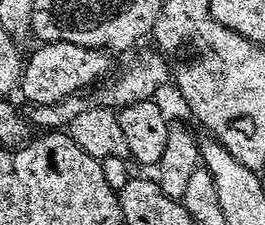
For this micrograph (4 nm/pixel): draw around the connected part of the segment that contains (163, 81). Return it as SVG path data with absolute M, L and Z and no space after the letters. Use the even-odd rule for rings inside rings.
M157 49L144 50L138 53L134 60L115 76L114 80L95 85L90 91L70 95L58 103L30 104L30 112L22 112L23 116L37 129L64 130L70 126L77 115L84 114L84 111L89 108L112 108L117 110L134 102L153 99L158 94L156 92L162 86L169 85L171 81L172 70L168 64L169 61Z

